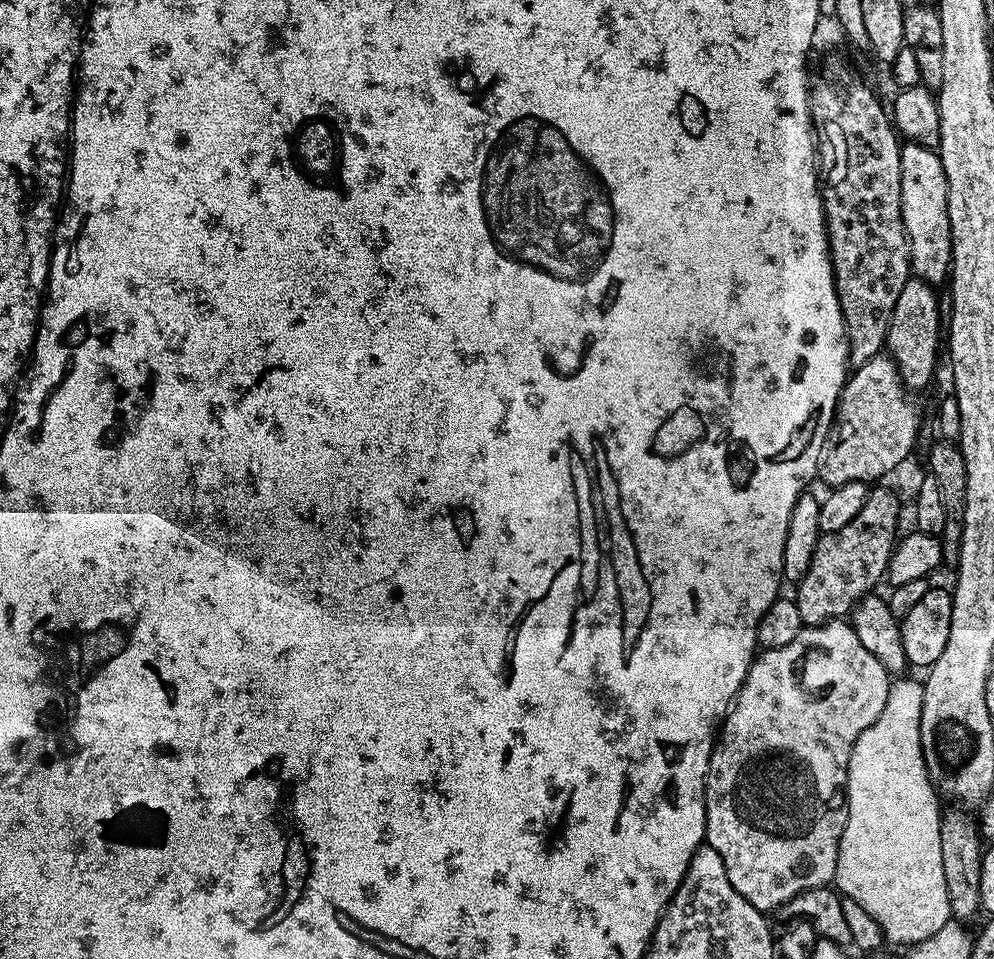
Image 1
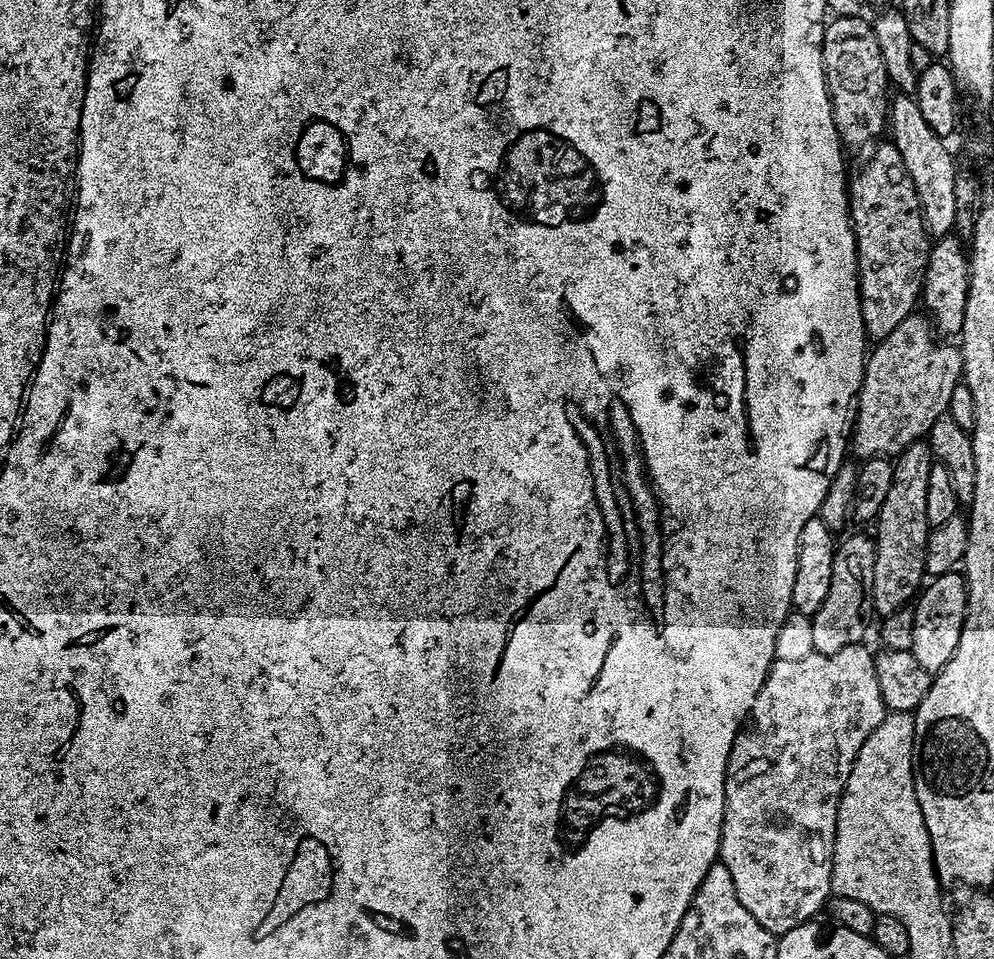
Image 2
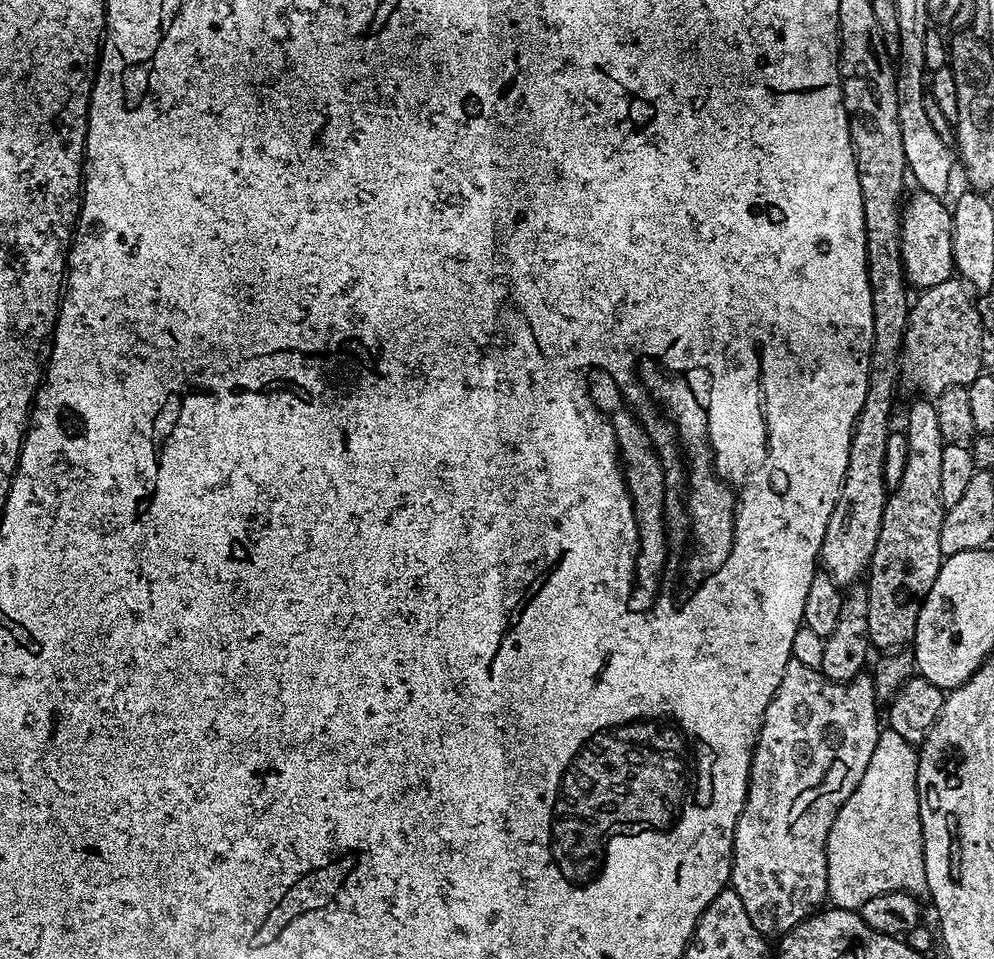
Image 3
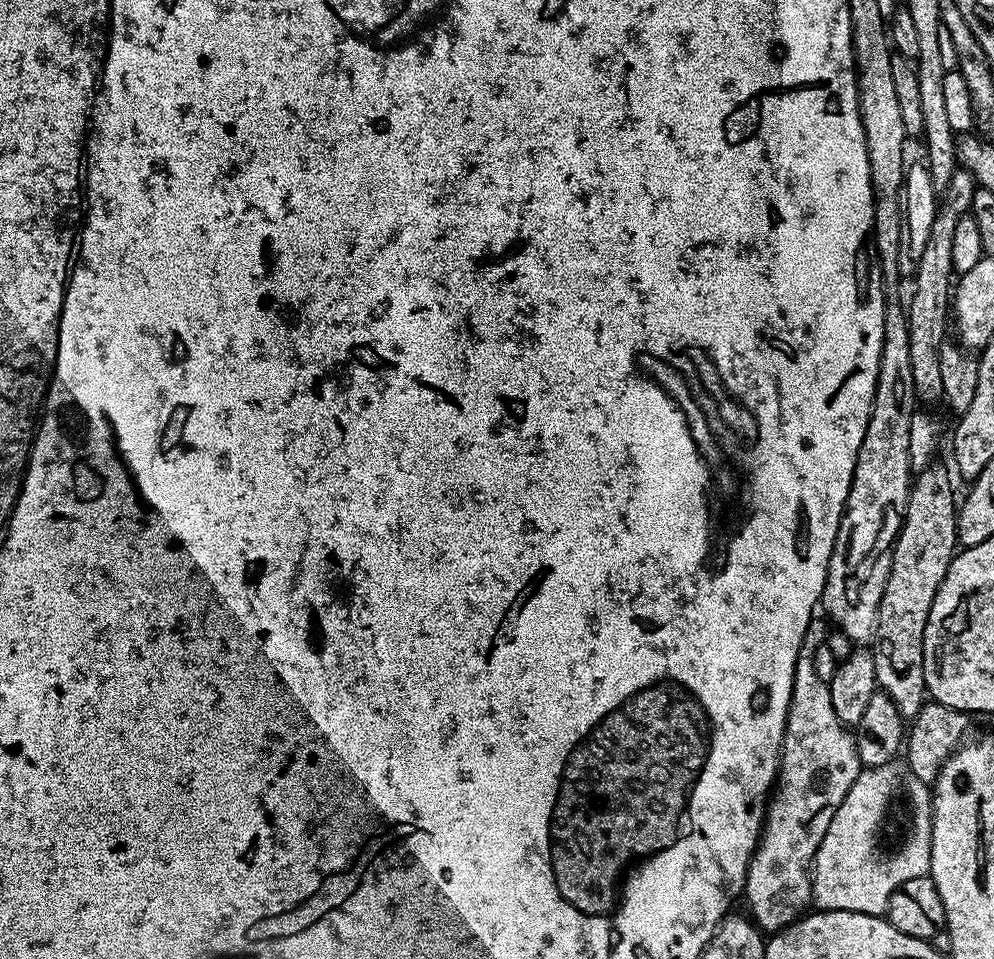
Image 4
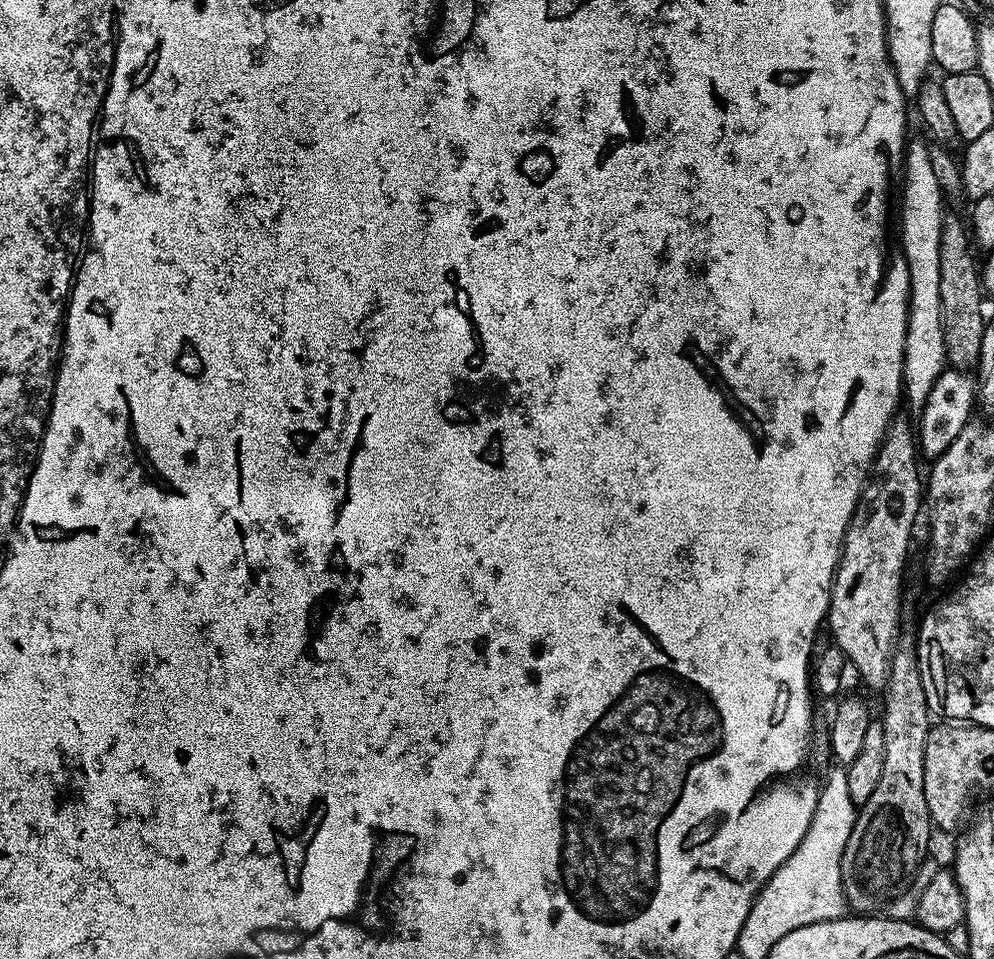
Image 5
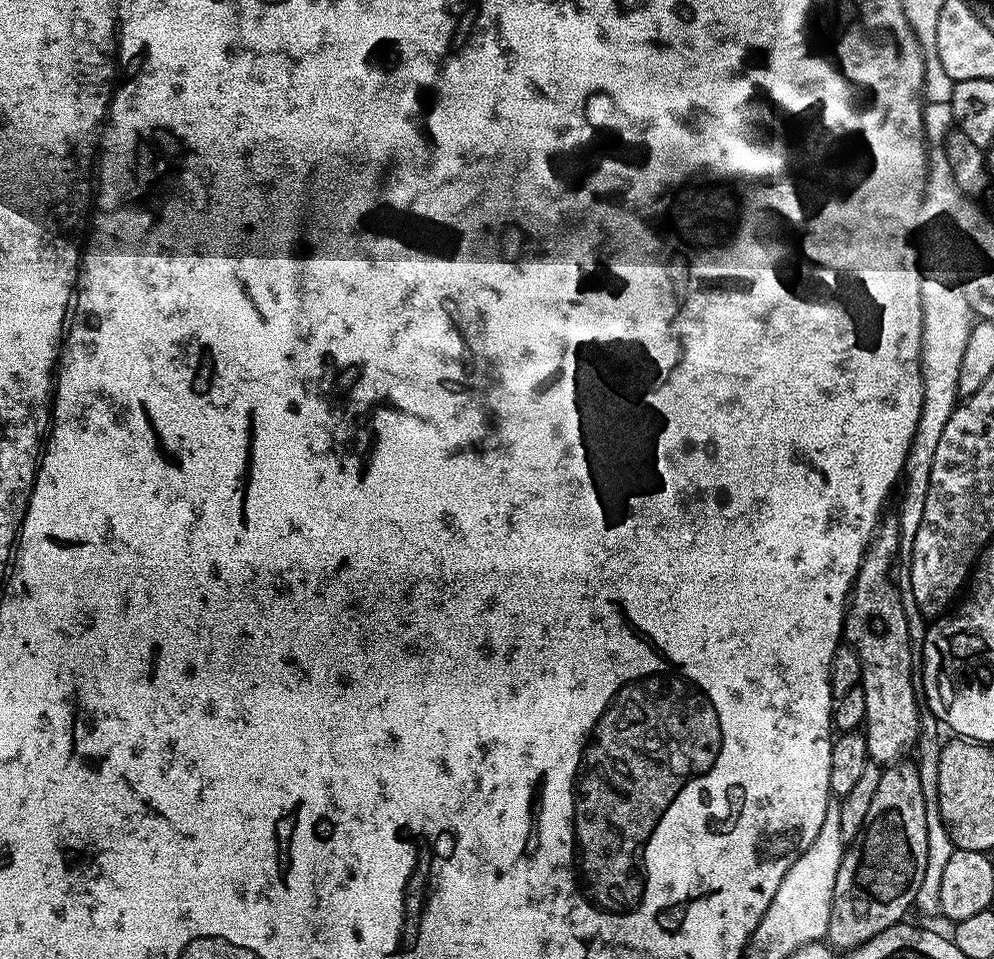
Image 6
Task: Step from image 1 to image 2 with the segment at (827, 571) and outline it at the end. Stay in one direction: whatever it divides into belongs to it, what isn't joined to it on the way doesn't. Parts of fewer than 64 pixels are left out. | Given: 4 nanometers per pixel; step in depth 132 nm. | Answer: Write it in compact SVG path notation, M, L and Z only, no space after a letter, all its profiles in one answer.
M871 535L848 536L837 543L834 554L834 570L830 574L830 590L822 601L822 606L813 614L814 652L818 654L838 654L846 646L859 644L868 632L868 612L873 611L872 587L874 586L874 558L876 541Z

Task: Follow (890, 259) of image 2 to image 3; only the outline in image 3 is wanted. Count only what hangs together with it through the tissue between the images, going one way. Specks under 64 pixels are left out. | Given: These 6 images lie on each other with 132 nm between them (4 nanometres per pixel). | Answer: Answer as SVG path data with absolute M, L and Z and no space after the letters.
M919 190L913 193L903 201L900 210L900 261L904 267L905 281L913 289L923 290L953 279L956 272L952 241L954 222L951 207L947 203L944 205L937 193Z

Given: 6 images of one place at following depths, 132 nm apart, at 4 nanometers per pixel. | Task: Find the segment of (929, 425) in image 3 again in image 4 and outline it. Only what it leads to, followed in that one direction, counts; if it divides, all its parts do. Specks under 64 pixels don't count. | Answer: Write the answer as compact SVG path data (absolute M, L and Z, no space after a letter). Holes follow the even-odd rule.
M957 167L947 190L939 199L934 218L934 226L930 226L930 238L926 240L926 246L918 261L916 262L916 289L912 292L912 301L907 301L906 311L908 314L908 325L910 326L910 366L914 370L914 390L916 399L921 405L932 406L937 399L943 397L942 375L939 369L940 347L946 342L944 336L950 332L950 297L954 292L954 229L958 227L958 218L965 215L971 209L974 202L974 194L977 190L976 179L965 170ZM933 462L922 471L915 473L912 487L908 490L908 504L904 507L900 521L900 533L892 546L892 569L886 582L886 590L882 594L882 602L878 610L876 635L874 637L874 670L876 683L887 693L898 706L901 716L911 718L926 702L924 687L924 635L926 622L930 618L930 606L934 606L934 594L938 586L942 586L942 578L946 578L946 570L953 556L958 551L956 539L956 513L958 511L958 492L952 489L953 473Z

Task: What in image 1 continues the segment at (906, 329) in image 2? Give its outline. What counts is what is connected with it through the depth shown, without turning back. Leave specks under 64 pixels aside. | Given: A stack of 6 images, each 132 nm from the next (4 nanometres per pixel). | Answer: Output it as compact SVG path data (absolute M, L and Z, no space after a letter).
M875 356L861 368L855 369L844 381L840 400L836 403L836 416L832 419L832 428L824 443L824 455L820 457L819 479L824 479L828 486L837 486L858 481L880 482L883 476L890 475L911 454L916 435L920 432L920 408L907 395L911 396L902 387L891 356Z

